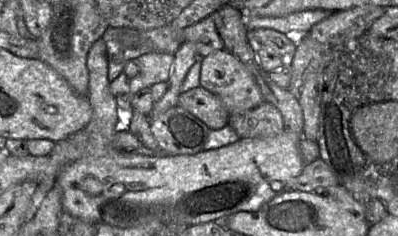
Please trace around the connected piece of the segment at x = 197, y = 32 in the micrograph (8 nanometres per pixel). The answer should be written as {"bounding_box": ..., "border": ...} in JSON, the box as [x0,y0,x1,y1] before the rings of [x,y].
{"bounding_box":[183,16,224,57],"border":[[[207,16],[184,28],[183,33],[184,42],[194,43],[199,57],[205,57],[214,51],[224,49],[224,42],[217,32],[212,16]]]}

